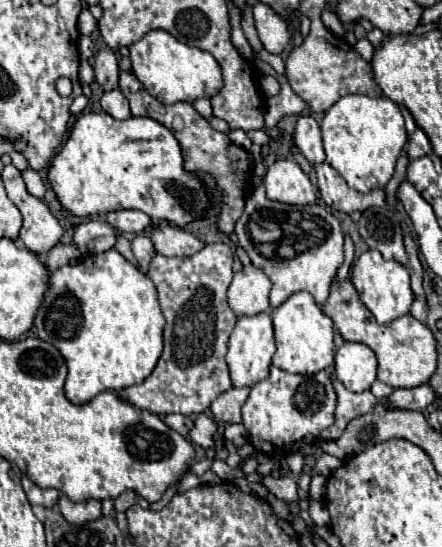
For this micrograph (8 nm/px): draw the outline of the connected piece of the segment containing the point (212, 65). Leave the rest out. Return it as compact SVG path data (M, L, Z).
M154 29L140 41L132 43L130 61L132 73L144 85L144 89L166 105L178 101L194 101L198 97L212 97L222 89L222 73L216 59L202 49L176 41L168 31L162 29Z

